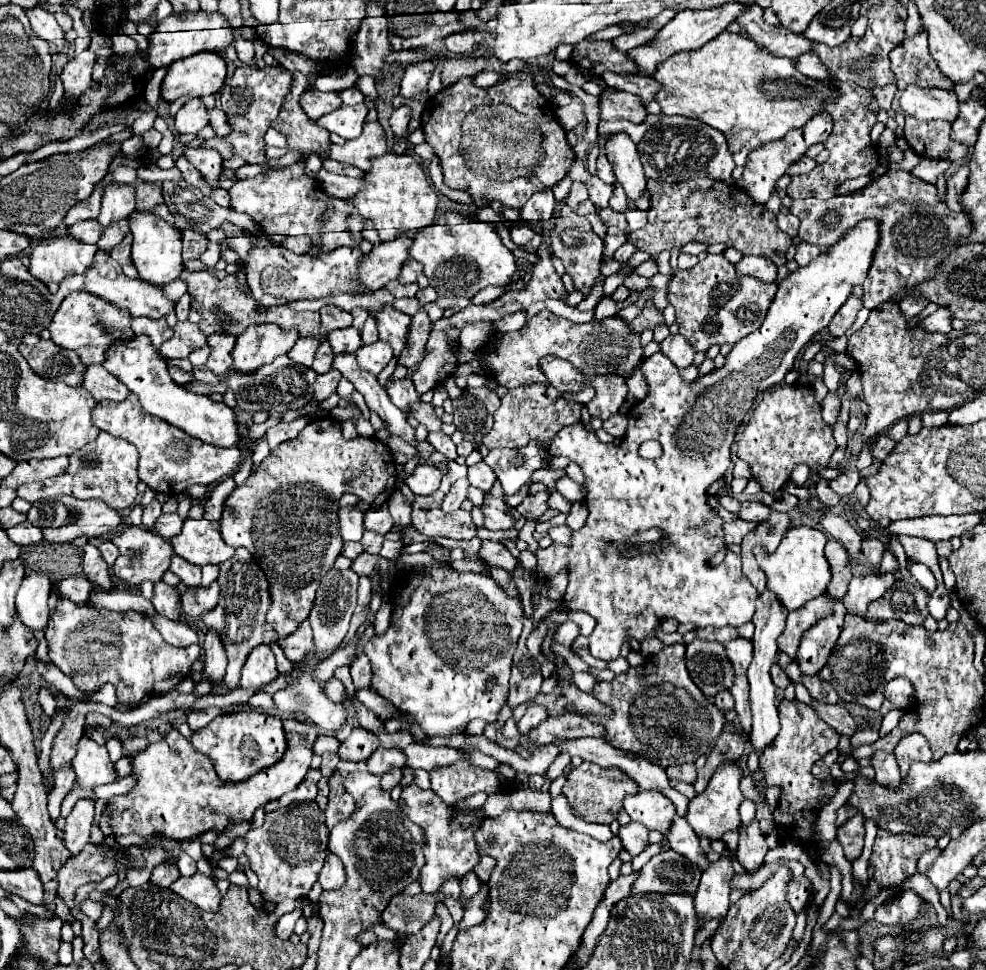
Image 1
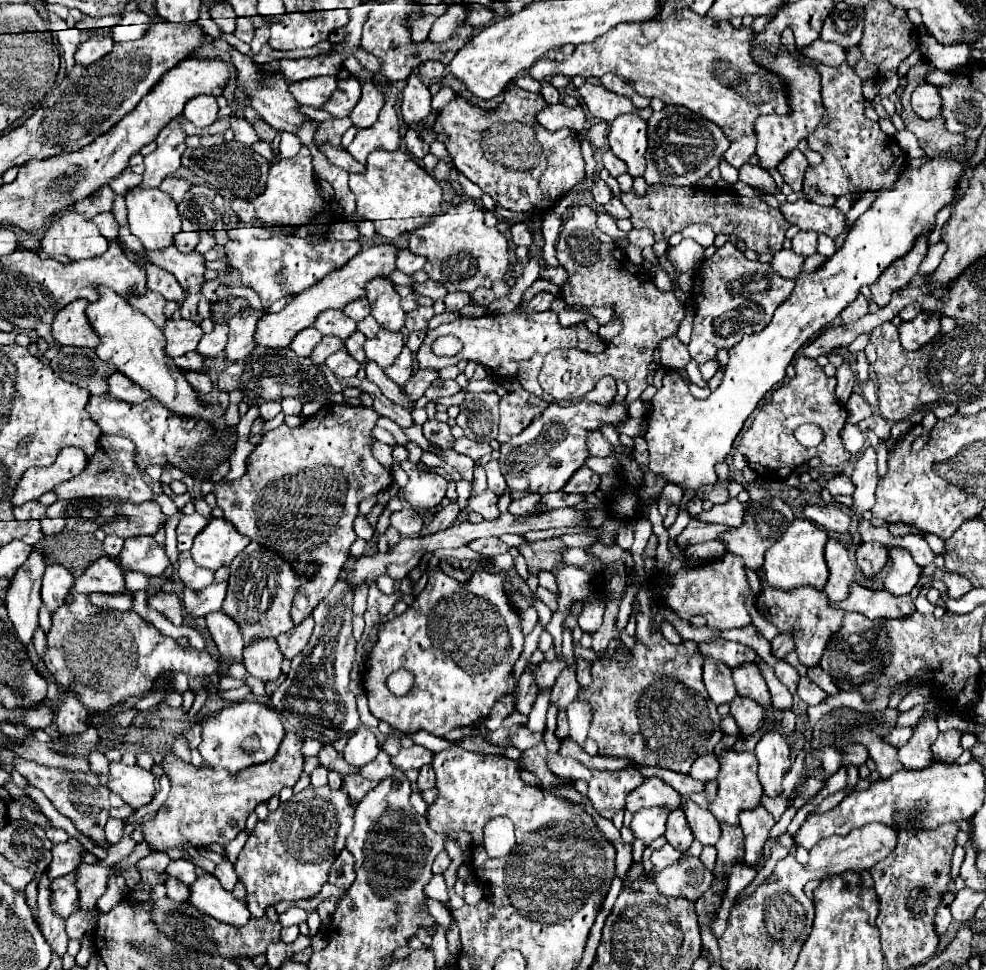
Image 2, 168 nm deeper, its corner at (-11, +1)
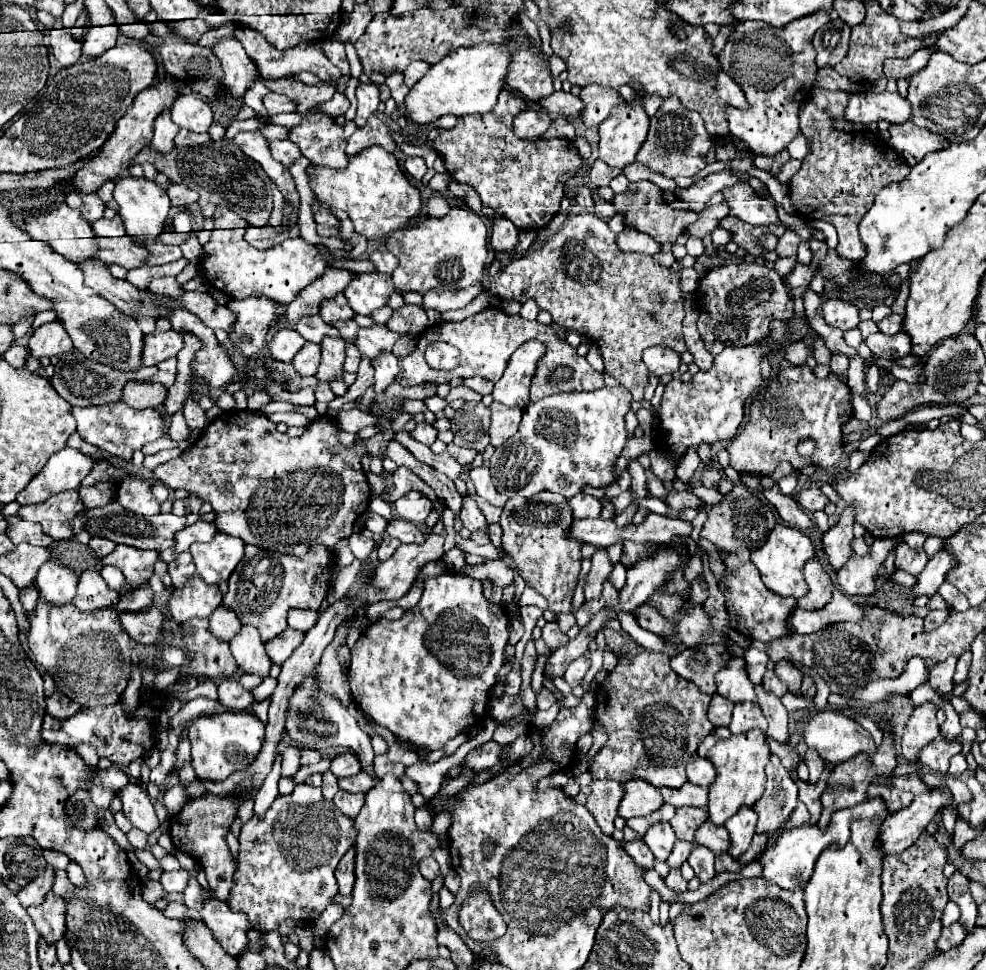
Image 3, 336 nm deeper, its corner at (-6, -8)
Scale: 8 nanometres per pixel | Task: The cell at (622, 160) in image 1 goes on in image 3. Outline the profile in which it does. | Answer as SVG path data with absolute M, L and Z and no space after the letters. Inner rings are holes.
M637 92L637 100L635 102L623 102L623 106L617 106L611 112L611 118L607 118L607 122L599 124L599 158L603 162L607 162L609 166L615 168L625 168L629 162L635 160L637 150L641 148L641 144L647 138L647 128L649 128L649 116L645 114L645 108L641 106L643 94Z

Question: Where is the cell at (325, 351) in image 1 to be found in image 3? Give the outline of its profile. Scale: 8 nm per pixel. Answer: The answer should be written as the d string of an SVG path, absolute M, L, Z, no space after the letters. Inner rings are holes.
M305 342L305 344L303 344L303 350L299 350L299 354L295 354L295 358L293 358L291 364L293 364L293 368L295 368L301 376L315 376L317 366L319 366L319 360L321 360L319 344Z

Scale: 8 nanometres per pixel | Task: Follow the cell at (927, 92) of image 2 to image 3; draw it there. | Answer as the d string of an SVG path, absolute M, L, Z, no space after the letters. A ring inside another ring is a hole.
M897 92L851 94L843 118L855 124L871 124L879 120L901 124L911 118L911 104Z

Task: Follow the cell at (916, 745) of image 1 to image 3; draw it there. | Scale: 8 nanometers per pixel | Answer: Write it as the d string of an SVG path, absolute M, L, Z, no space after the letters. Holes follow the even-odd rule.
M925 702L913 708L901 738L901 756L907 762L915 762L919 750L939 736L935 712L937 712L937 706L933 702Z

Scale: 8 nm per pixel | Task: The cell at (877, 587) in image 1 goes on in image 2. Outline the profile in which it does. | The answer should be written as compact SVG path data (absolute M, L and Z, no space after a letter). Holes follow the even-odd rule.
M888 547L888 549L890 549L892 567L882 585L892 595L906 595L918 583L922 575L922 567L916 565L916 561L912 561L912 555L904 553L904 549L896 549L896 547Z

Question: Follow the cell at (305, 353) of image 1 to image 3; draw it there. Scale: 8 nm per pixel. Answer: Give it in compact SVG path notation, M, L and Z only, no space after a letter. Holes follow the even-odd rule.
M277 330L273 338L267 342L267 348L269 348L271 358L281 360L281 362L291 362L303 344L305 344L305 338L299 332Z

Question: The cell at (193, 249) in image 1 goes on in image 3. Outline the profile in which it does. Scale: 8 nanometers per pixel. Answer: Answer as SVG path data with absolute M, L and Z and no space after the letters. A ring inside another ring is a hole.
M147 242L147 246L143 246L145 250L149 250L147 256L147 264L155 266L155 264L167 264L173 260L181 258L181 248L179 246L165 246L161 242Z

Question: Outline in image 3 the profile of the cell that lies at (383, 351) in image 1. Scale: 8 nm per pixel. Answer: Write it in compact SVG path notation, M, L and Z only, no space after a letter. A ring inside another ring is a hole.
M373 324L369 328L359 328L357 338L353 340L353 344L359 348L361 354L365 354L369 358L375 358L383 350L391 352L397 338L399 338L399 334L391 332L387 326Z

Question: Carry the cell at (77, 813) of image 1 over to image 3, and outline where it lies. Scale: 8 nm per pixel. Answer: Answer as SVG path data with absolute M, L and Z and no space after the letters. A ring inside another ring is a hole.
M49 866L41 876L37 876L35 880L31 880L25 888L19 890L17 898L21 902L23 908L29 908L33 904L39 904L43 902L45 894L51 890L51 884L53 884L53 868Z

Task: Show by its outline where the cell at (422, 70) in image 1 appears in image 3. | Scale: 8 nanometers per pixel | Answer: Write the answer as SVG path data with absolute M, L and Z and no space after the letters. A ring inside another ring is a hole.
M411 62L405 70L403 70L403 74L405 74L405 84L411 88L411 86L415 86L425 74L427 74L427 70L429 70L429 64L427 62Z

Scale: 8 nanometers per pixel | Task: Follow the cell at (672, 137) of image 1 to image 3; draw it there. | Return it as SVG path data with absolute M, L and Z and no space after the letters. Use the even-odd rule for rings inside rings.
M665 98L663 106L651 118L647 140L639 150L639 162L667 178L675 176L695 176L707 164L715 160L715 146L711 134L705 130L703 118L695 110L685 110L679 98Z

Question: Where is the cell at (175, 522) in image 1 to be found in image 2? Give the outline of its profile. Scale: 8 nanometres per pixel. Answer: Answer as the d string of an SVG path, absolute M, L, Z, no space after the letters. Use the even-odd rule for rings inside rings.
M192 513L192 515L182 515L178 527L176 527L176 533L178 533L178 551L186 551L192 547L192 541L194 537L208 525L208 519L204 519L202 515L198 513Z

